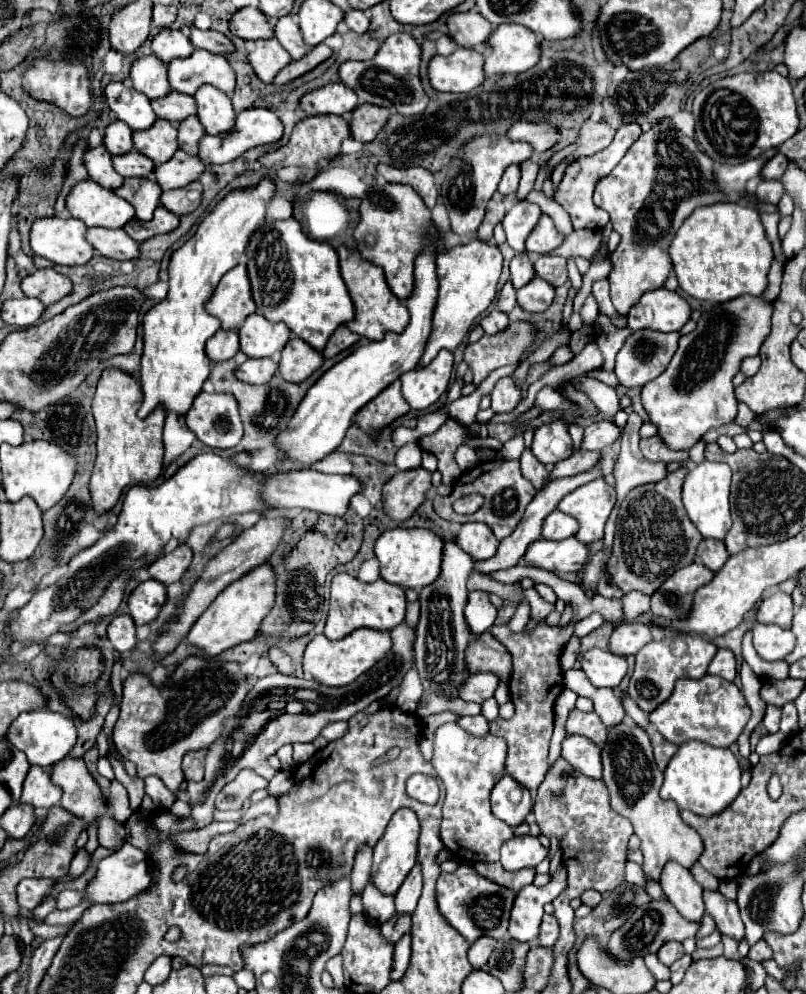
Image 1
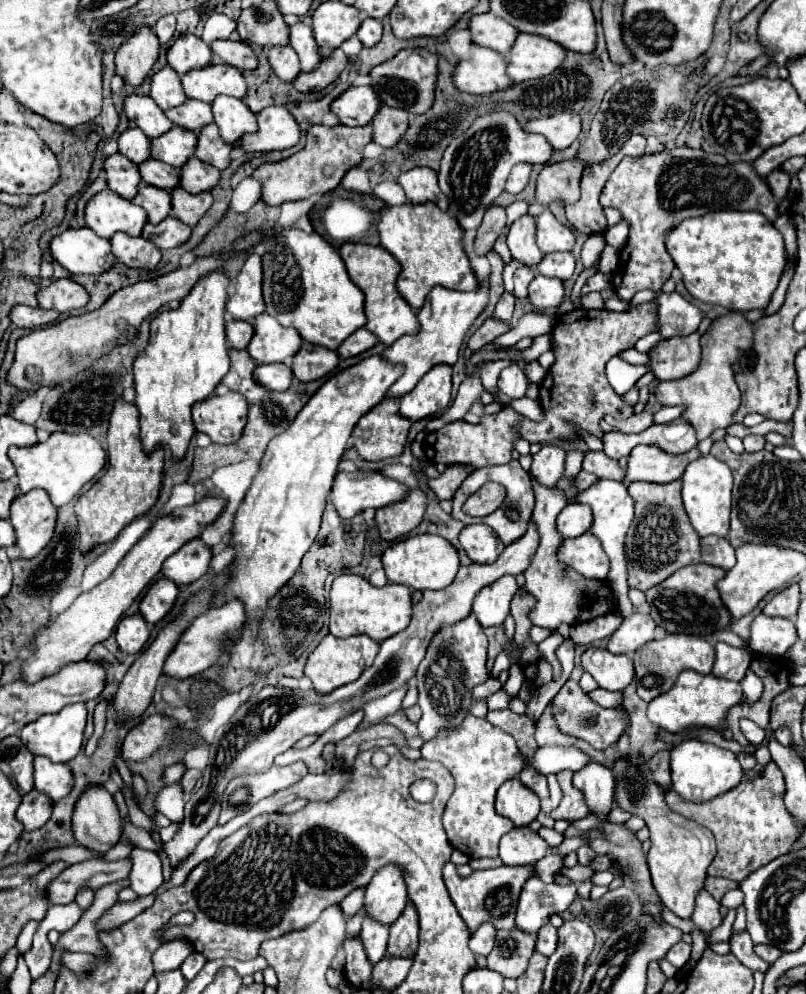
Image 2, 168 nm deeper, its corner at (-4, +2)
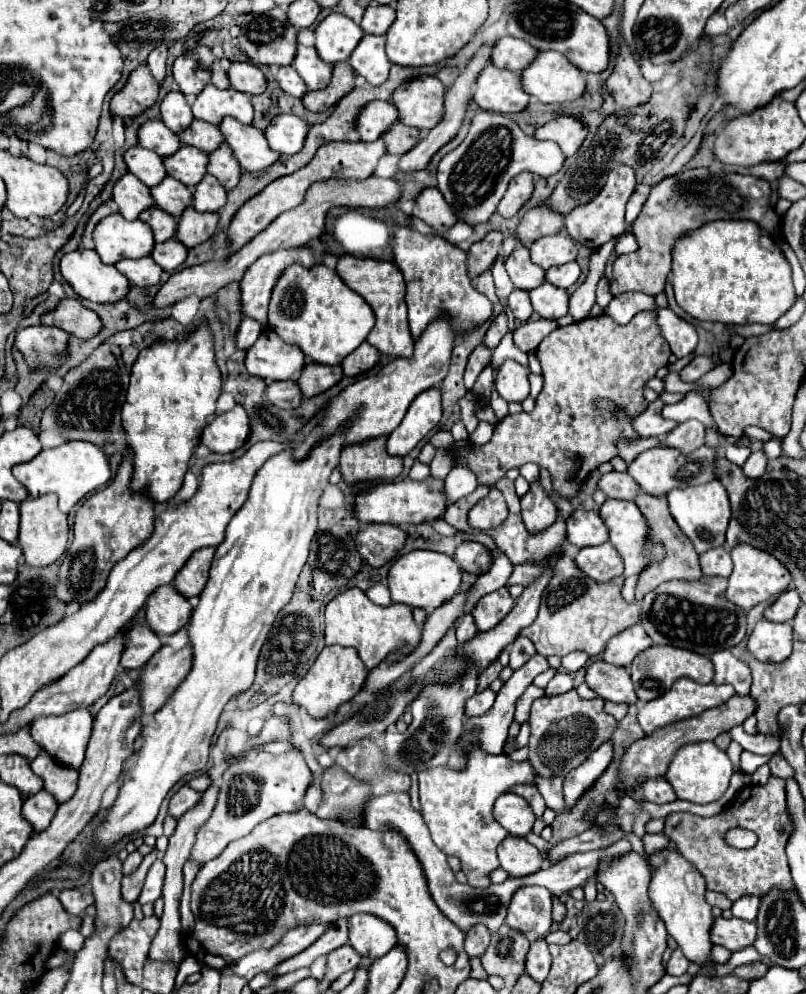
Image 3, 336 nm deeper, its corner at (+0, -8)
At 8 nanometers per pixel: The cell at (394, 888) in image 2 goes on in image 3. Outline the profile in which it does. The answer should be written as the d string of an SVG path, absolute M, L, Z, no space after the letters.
M362 912L350 918L348 932L348 942L354 946L354 950L372 960L386 954L398 942L396 930L388 922Z

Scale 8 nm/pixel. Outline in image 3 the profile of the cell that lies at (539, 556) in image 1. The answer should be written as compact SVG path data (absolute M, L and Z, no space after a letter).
M608 542L600 544L600 546L582 548L576 554L574 562L584 574L594 578L596 582L608 582L610 578L620 576L622 570L624 570L620 556L616 554L614 546L608 544Z

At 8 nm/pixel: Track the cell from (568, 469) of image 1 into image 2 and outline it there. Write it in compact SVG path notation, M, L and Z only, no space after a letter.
M588 452L582 468L586 472L596 474L598 478L610 478L610 480L618 480L618 482L622 482L626 476L626 470L620 468L620 464L616 460L612 460L610 456L606 456L604 452Z

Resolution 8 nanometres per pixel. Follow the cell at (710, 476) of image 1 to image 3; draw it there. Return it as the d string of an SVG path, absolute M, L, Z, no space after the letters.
M718 480L706 482L704 486L676 488L668 492L668 504L670 504L670 514L674 516L680 530L690 538L698 554L724 544L726 526L730 520L730 502L728 502L728 494L724 486Z

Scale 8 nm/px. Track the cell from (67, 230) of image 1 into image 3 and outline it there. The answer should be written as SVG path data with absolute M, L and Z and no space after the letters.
M74 250L62 256L60 272L74 292L92 302L116 302L126 296L130 282L114 266L102 264L96 250Z

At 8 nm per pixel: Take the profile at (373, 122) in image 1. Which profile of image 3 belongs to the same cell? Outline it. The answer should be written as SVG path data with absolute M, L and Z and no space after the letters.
M394 122L394 126L386 134L382 134L382 140L386 144L388 154L404 154L418 142L418 136L420 136L418 128L410 128L402 122Z

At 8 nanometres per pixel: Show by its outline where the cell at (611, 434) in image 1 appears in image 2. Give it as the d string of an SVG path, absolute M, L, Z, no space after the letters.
M644 410L640 414L634 414L634 416L626 418L626 420L614 420L614 418L606 416L606 422L612 424L612 426L616 426L624 434L636 434L636 432L642 432L642 430L650 428L654 424L654 416Z

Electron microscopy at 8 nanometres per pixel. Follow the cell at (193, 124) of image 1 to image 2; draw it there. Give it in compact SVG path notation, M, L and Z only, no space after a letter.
M210 124L210 128L204 128L200 132L198 148L196 148L198 160L216 166L218 170L226 170L230 166L230 152L232 146L220 138L220 130L216 124Z

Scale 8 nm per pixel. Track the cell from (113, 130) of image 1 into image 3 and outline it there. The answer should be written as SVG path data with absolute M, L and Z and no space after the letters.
M142 146L128 148L124 152L124 162L128 166L128 172L132 172L136 178L140 178L150 188L156 186L166 176L162 158L156 152L146 150Z

